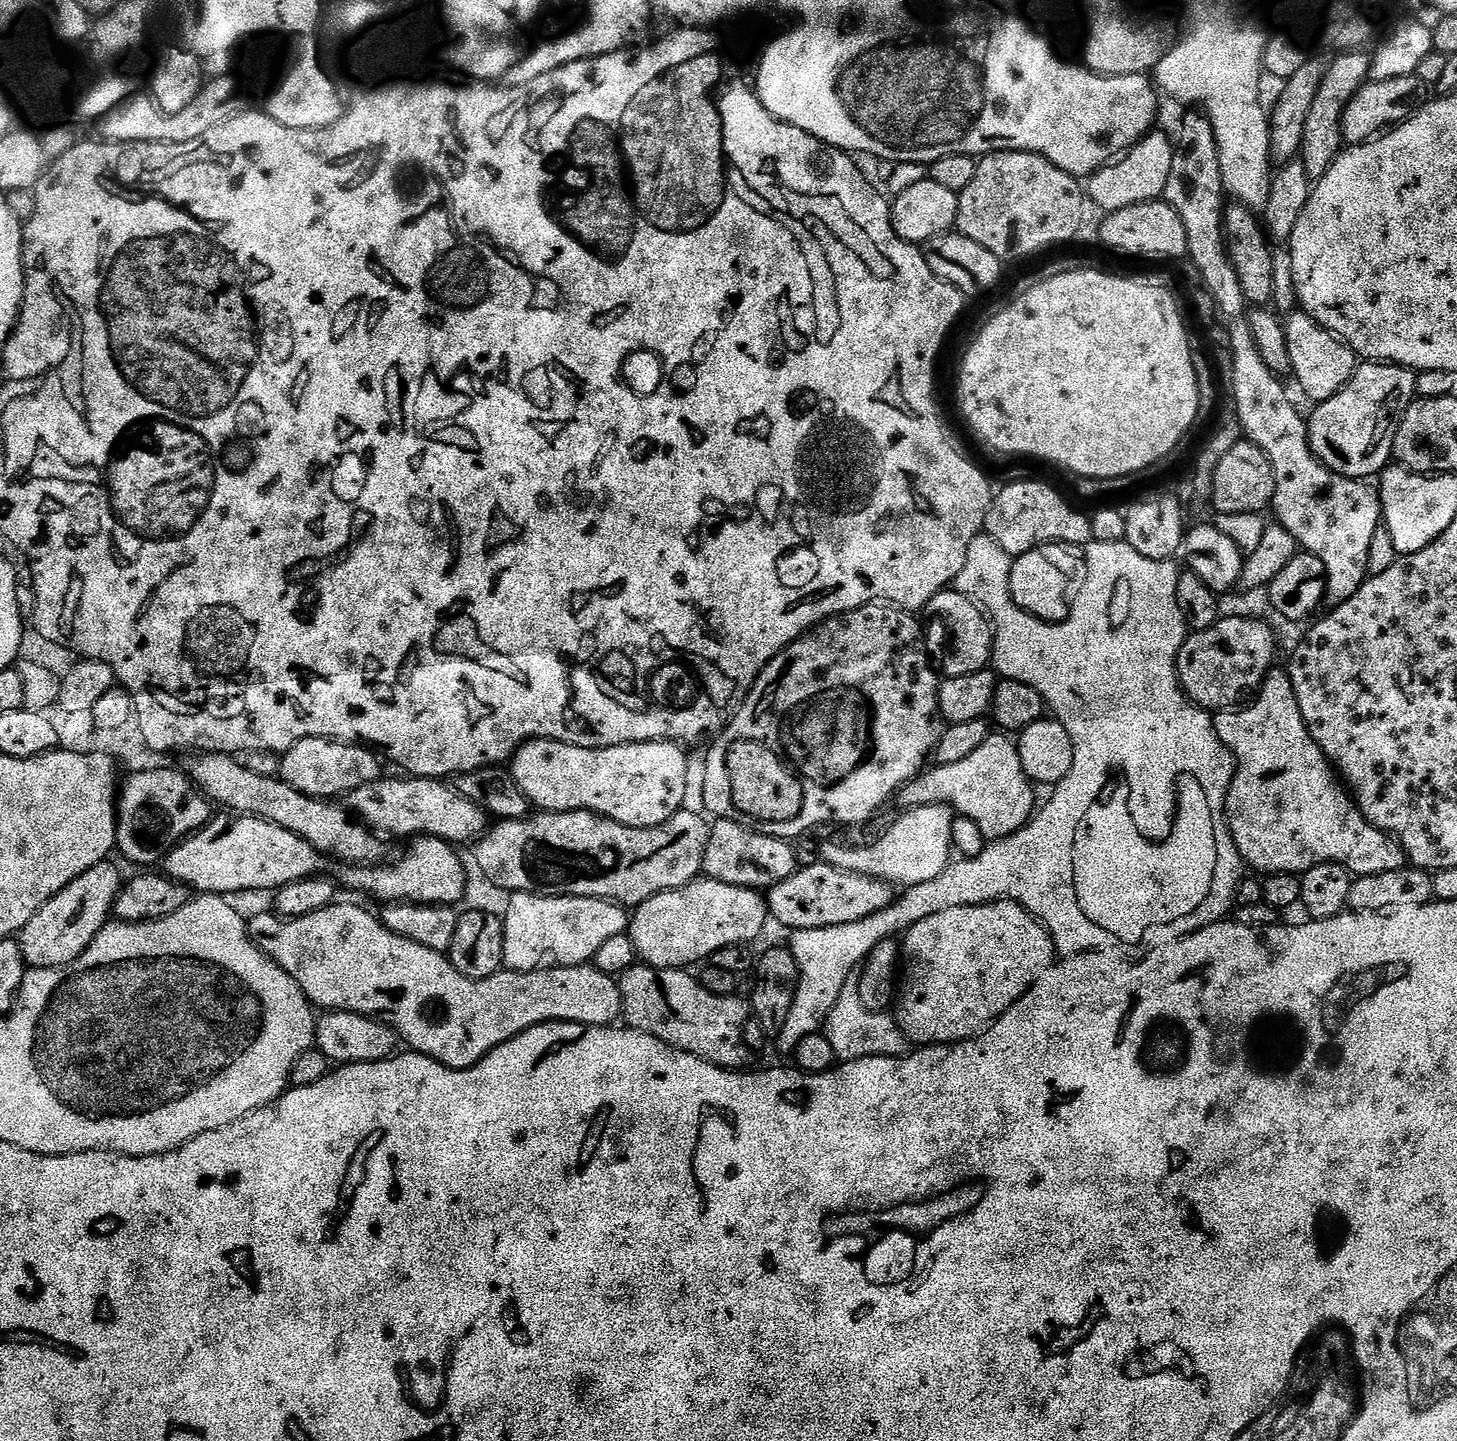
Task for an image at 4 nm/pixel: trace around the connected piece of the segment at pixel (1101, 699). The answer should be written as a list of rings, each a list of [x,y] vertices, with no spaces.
[[[978,535],[974,538],[974,542],[970,542],[966,562],[954,581],[955,591],[979,605],[990,617],[994,631],[991,667],[1005,680],[1026,682],[1026,686],[1034,686],[1034,690],[1038,690],[1038,694],[1050,709],[1051,715],[1059,720],[1062,726],[1066,726],[1066,734],[1070,734],[1074,742],[1074,766],[1070,766],[1070,774],[1066,774],[1066,778],[1062,778],[1062,782],[1051,789],[1052,797],[1045,804],[1043,801],[1042,807],[1023,828],[1001,840],[985,843],[982,854],[953,859],[942,870],[942,874],[938,874],[938,878],[930,878],[930,882],[907,885],[901,891],[904,893],[901,896],[899,893],[892,904],[886,906],[886,910],[878,910],[876,914],[866,914],[866,918],[860,919],[859,922],[846,922],[846,926],[793,931],[790,947],[798,962],[800,981],[796,987],[794,1006],[790,1006],[790,1014],[786,1017],[786,1026],[782,1026],[780,1035],[774,1040],[778,1051],[795,1053],[798,1042],[806,1038],[806,1034],[814,1034],[823,1029],[830,1010],[834,1010],[834,1002],[838,1002],[838,994],[842,994],[842,986],[846,986],[846,978],[853,976],[863,965],[874,950],[874,946],[878,946],[878,942],[899,937],[918,922],[922,922],[922,918],[930,918],[930,914],[942,914],[942,910],[954,910],[975,904],[991,904],[993,900],[1012,900],[1015,904],[1024,907],[1047,928],[1052,935],[1053,949],[1064,958],[1086,952],[1120,950],[1116,949],[1120,947],[1136,948],[1139,944],[1163,946],[1179,942],[1185,936],[1197,932],[1199,928],[1217,924],[1233,911],[1236,887],[1240,885],[1242,879],[1242,871],[1240,872],[1242,861],[1236,843],[1232,841],[1232,833],[1228,831],[1228,821],[1224,818],[1224,803],[1228,797],[1230,782],[1236,773],[1236,760],[1232,756],[1232,751],[1222,742],[1222,738],[1218,738],[1213,717],[1188,699],[1180,686],[1180,675],[1176,673],[1176,659],[1190,632],[1188,621],[1184,619],[1182,610],[1178,606],[1178,578],[1181,569],[1176,568],[1175,559],[1146,558],[1146,554],[1138,554],[1138,550],[1134,550],[1134,546],[1130,546],[1127,542],[1092,540],[1082,553],[1087,560],[1088,572],[1075,593],[1067,618],[1060,623],[1042,621],[1024,612],[1012,601],[1010,572],[1013,557],[1008,556],[1006,550],[1002,550],[1002,546],[998,546],[998,542],[994,542],[994,538],[990,535]]]

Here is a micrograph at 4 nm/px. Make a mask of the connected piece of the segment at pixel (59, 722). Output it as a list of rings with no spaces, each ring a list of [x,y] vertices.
[[[57,702],[54,706],[44,709],[45,718],[49,719],[49,723],[58,735],[58,746],[66,752],[78,754],[94,754],[105,753],[113,757],[119,763],[123,762],[132,772],[145,772],[146,770],[162,770],[170,769],[175,762],[168,752],[158,752],[150,750],[146,745],[146,738],[142,735],[141,728],[131,719],[127,720],[121,726],[113,729],[95,729],[95,721],[92,712],[80,710],[65,710]]]

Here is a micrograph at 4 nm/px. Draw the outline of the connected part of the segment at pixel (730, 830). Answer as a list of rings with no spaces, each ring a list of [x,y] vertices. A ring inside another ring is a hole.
[[[716,820],[708,829],[708,841],[706,842],[706,854],[702,869],[703,875],[707,879],[726,882],[730,886],[738,886],[739,888],[767,890],[795,874],[797,867],[794,847],[785,837],[767,836],[752,828],[743,828],[738,822],[730,822],[729,820]]]

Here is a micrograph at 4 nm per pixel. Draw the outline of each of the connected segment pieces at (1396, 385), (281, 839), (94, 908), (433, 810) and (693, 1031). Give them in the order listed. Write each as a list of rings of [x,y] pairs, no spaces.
[[[1364,362],[1356,369],[1356,373],[1348,379],[1348,384],[1338,394],[1334,394],[1329,400],[1319,401],[1315,405],[1316,408],[1312,412],[1312,420],[1307,421],[1308,425],[1308,441],[1312,443],[1312,453],[1322,461],[1331,472],[1337,472],[1339,476],[1348,476],[1351,480],[1364,480],[1365,478],[1379,477],[1385,468],[1389,467],[1390,461],[1393,459],[1392,447],[1394,446],[1394,438],[1396,437],[1396,427],[1400,424],[1400,417],[1417,399],[1416,394],[1416,372],[1410,368],[1402,368],[1398,364],[1389,364],[1387,362]]]
[[[220,814],[213,815],[212,819],[209,820],[203,828],[199,828],[196,832],[193,832],[192,835],[183,840],[181,844],[176,845],[176,847],[173,848],[162,861],[163,875],[169,876],[171,880],[176,880],[180,884],[188,885],[189,889],[195,890],[197,893],[228,898],[231,897],[231,892],[264,892],[267,888],[269,888],[269,890],[275,890],[282,886],[286,886],[290,882],[298,882],[302,878],[314,876],[325,871],[325,857],[321,855],[321,853],[317,852],[314,846],[310,846],[310,842],[306,842],[302,838],[298,838],[298,834],[290,834],[290,830],[282,830],[282,826],[274,826],[270,822],[266,822],[257,816],[250,816],[247,814],[224,815],[228,816],[220,816]]]
[[[105,862],[86,870],[70,886],[63,888],[18,933],[24,963],[28,968],[61,968],[78,958],[94,942],[105,924],[109,923],[120,892],[122,875],[112,862]]]
[[[412,776],[408,780],[387,780],[381,778],[358,786],[348,793],[346,804],[359,819],[377,833],[389,832],[392,836],[437,836],[453,846],[471,845],[484,835],[490,824],[490,817],[474,802],[462,798],[451,783],[440,778]]]
[[[637,962],[618,977],[622,998],[622,1020],[627,1027],[658,1038],[672,1048],[694,1054],[719,1068],[744,1070],[754,1056],[744,1045],[744,1027],[750,1018],[750,1004],[743,995],[710,994],[691,971],[678,968],[652,968]]]

